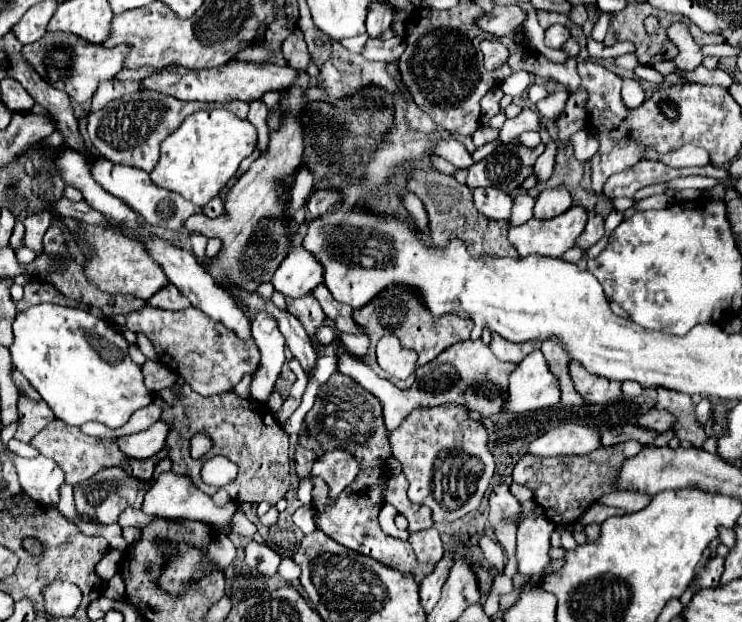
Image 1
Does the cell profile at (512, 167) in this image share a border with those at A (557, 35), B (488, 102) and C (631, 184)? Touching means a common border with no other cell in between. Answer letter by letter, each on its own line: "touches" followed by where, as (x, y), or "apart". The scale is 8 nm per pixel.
A: apart
B: apart
C: apart

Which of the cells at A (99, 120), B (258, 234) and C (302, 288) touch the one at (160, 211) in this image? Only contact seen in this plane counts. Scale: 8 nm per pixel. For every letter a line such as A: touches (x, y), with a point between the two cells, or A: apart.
A: touches (123, 163)
B: touches (189, 217)
C: apart

